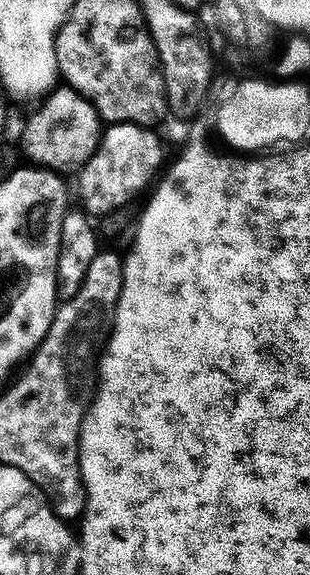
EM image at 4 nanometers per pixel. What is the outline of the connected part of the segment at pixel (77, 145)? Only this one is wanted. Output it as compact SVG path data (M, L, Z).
M58 87L41 102L42 106L31 115L22 129L20 149L35 166L55 171L81 170L84 163L98 150L104 132L104 122L94 110L94 105L75 89Z

